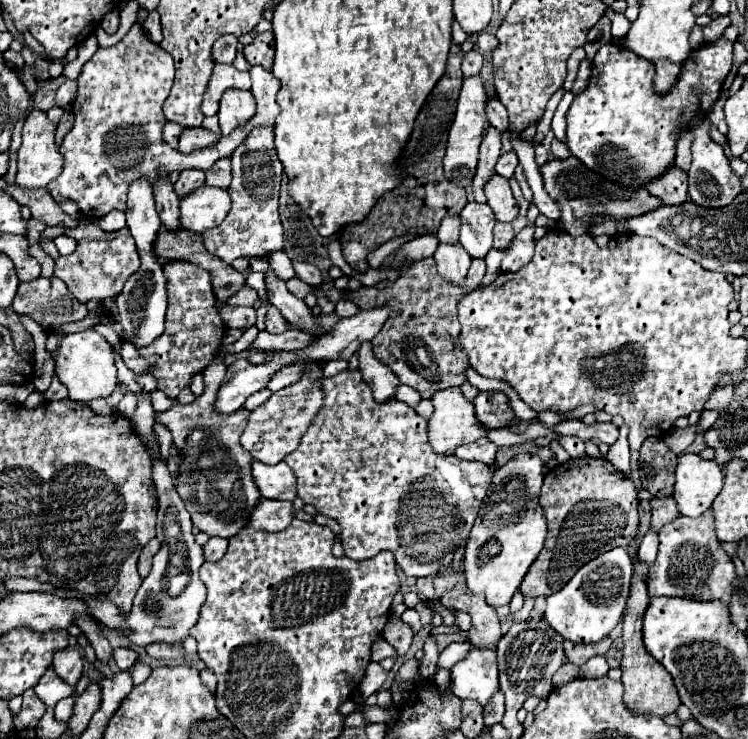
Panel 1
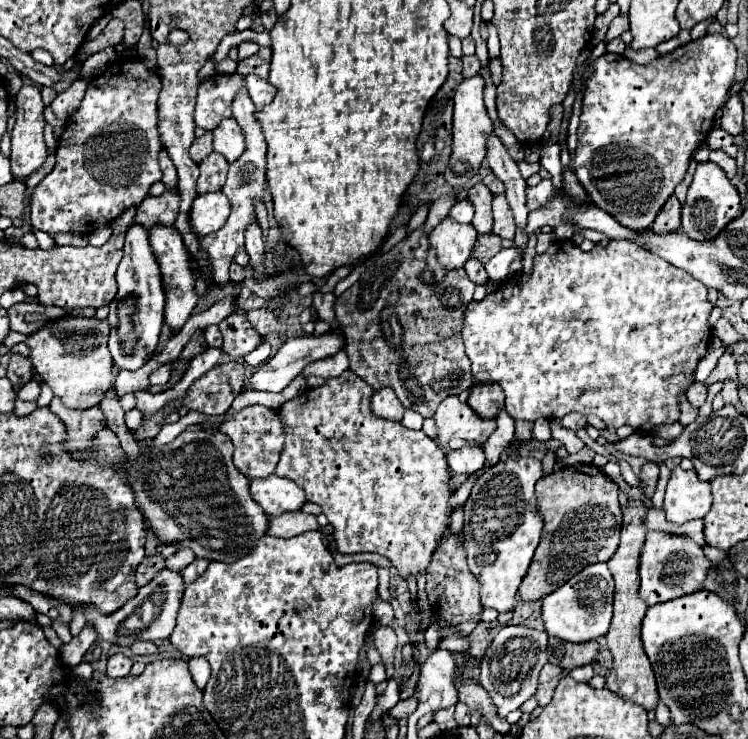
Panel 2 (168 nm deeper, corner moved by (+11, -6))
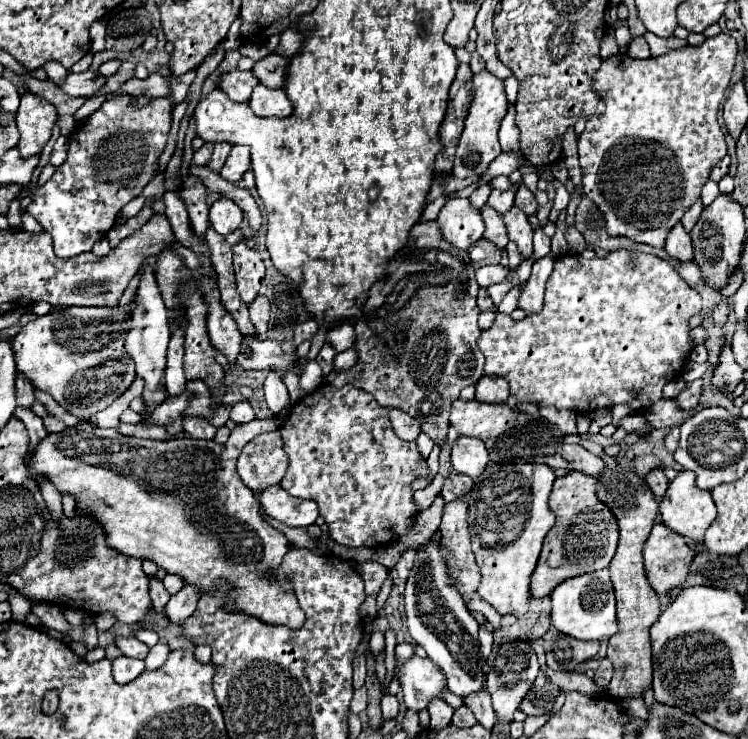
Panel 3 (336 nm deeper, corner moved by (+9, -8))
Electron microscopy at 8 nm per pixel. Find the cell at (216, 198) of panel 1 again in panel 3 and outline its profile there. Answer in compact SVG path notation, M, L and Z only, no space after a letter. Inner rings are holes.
M220 198L210 206L210 226L222 236L234 232L240 226L242 216L242 210L230 198Z

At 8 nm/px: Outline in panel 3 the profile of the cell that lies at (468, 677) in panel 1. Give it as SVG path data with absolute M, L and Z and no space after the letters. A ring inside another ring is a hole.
M412 656L400 666L396 678L402 684L404 704L408 710L422 712L428 710L434 698L442 698L446 686L446 674L430 662L430 658Z

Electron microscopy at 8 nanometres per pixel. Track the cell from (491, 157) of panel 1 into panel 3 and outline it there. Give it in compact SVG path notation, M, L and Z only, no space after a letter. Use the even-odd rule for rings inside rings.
M484 206L484 208L480 210L480 214L482 214L482 220L484 220L484 224L486 224L484 238L490 240L490 242L494 242L494 244L500 246L500 248L506 248L508 236L506 236L506 226L504 226L504 222L502 222L502 216L500 216L492 206Z

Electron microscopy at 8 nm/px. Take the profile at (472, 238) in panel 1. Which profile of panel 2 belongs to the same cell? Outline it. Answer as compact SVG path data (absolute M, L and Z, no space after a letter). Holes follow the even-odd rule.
M470 258L466 264L464 264L464 270L468 274L468 278L474 282L474 284L486 284L488 282L488 274L484 270L484 264L476 258Z

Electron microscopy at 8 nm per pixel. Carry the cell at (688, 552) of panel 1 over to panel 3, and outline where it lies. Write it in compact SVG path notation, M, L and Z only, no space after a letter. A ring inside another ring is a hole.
M656 522L646 544L644 544L644 566L646 566L646 578L654 592L658 594L662 604L668 604L668 598L672 598L672 590L680 590L680 586L686 582L690 574L690 566L694 562L696 552L682 542L682 536L672 532L670 528L662 526L662 522Z

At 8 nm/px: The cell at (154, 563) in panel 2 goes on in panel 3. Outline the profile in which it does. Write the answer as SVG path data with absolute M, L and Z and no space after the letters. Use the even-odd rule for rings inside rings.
M150 576L150 598L152 598L152 606L154 606L156 610L164 610L166 602L168 602L168 598L170 598L170 594L166 592L162 580L156 578L156 576Z

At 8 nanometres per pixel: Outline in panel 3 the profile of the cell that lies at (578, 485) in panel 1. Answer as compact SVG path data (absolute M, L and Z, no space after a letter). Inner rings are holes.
M568 472L564 478L556 478L550 492L550 510L556 514L556 524L544 538L538 566L532 574L530 592L534 598L548 596L558 584L568 578L606 568L614 558L618 546L618 520L608 506L598 500L598 480L582 472Z

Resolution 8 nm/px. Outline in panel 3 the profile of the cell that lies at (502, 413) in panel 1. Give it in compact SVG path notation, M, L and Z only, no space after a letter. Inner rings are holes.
M482 376L476 384L476 400L486 404L504 404L508 400L510 392L504 378L494 376Z

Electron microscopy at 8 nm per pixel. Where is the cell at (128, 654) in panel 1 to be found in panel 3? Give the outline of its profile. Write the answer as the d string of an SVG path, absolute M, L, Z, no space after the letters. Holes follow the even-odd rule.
M120 656L112 662L112 676L118 684L128 684L144 672L144 662L128 656Z

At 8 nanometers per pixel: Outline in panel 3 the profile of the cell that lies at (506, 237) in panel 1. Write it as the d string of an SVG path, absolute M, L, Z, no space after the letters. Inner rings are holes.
M480 238L478 242L474 242L468 250L470 254L470 264L474 268L482 268L488 264L500 264L500 248L494 246L490 240Z

